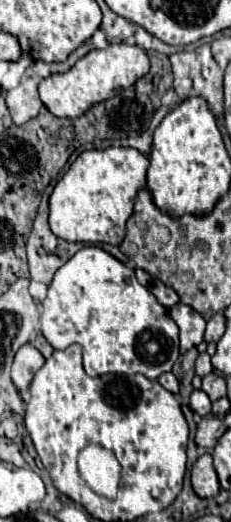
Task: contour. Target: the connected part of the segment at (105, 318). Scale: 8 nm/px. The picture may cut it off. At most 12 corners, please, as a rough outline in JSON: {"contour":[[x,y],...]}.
{"contour":[[100,246],[58,268],[40,328],[90,376],[170,372],[168,308]]}

